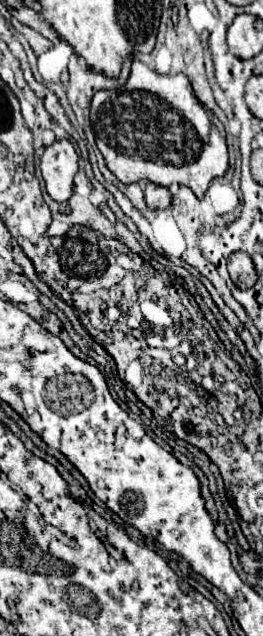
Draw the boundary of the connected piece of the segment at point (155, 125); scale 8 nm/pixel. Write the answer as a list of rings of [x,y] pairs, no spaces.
[[[133,61],[125,85],[93,95],[91,123],[107,167],[121,183],[151,181],[165,187],[179,183],[193,189],[201,199],[209,183],[225,175],[229,167],[225,129],[221,121],[195,99],[193,87],[183,73],[159,75],[141,61]]]

